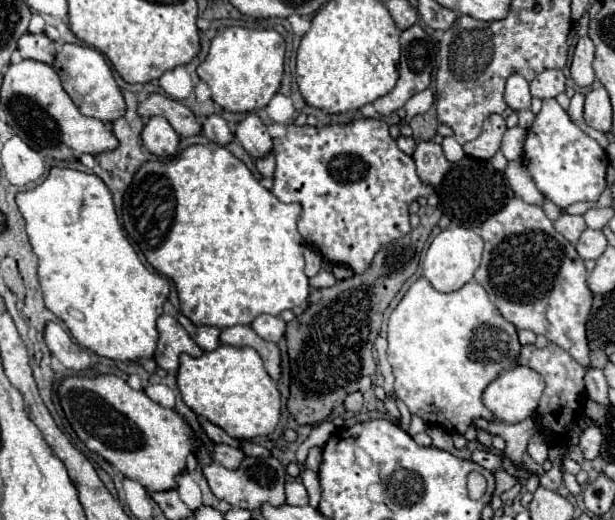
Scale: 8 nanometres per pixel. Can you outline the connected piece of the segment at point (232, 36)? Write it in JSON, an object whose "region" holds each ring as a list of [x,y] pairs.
{"region":[[[229,26],[211,40],[205,62],[197,66],[197,74],[211,88],[211,98],[231,112],[253,112],[265,108],[279,92],[284,72],[285,40],[275,30],[251,30]]]}

